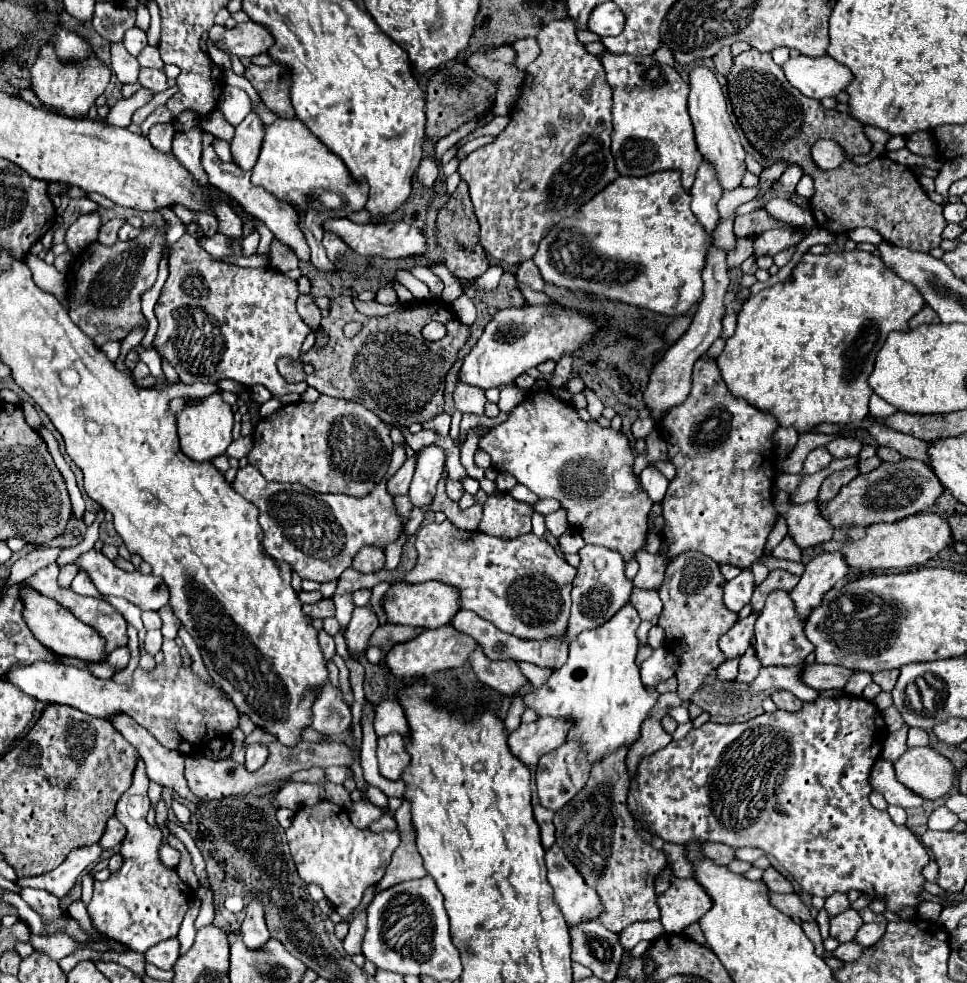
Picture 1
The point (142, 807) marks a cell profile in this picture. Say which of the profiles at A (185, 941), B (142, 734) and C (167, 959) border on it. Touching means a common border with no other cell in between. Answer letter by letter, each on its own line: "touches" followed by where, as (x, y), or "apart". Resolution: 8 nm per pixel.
A: touches (184, 916)
B: touches (145, 768)
C: touches (159, 942)

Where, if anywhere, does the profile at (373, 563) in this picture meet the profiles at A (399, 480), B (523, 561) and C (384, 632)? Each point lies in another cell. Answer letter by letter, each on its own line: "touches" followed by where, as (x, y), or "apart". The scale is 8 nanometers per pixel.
A: apart
B: touches (365, 573)
C: apart

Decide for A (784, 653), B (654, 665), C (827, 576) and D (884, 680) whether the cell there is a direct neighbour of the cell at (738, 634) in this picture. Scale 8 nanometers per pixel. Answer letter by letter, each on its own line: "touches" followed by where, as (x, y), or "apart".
A: touches (754, 624)
B: apart
C: apart
D: apart

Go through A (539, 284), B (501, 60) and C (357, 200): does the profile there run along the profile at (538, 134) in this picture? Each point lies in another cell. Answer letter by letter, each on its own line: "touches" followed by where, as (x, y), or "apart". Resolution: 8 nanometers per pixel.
A: touches (522, 262)
B: touches (519, 93)
C: apart

